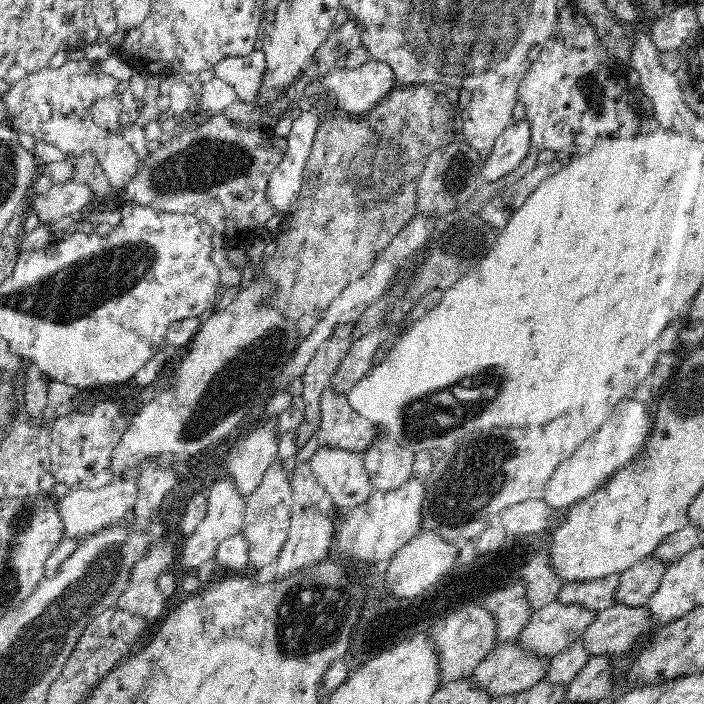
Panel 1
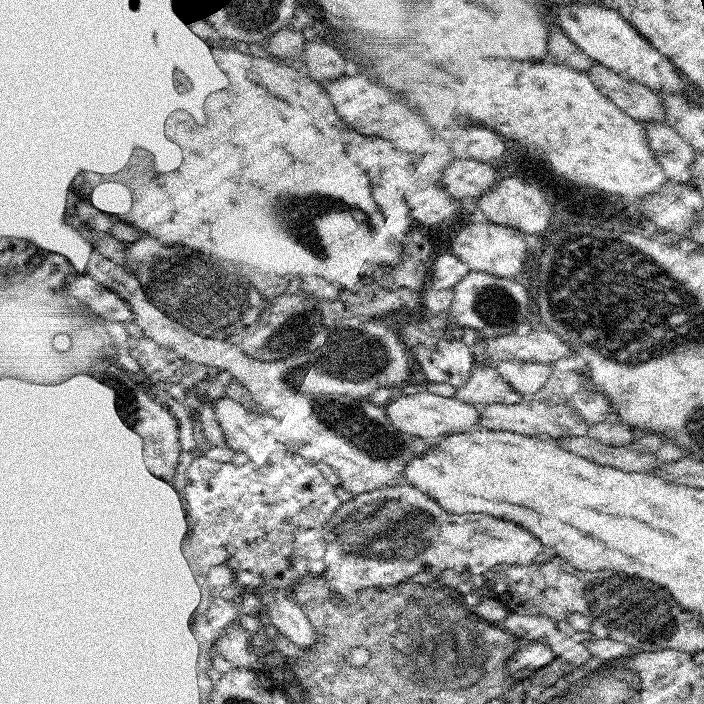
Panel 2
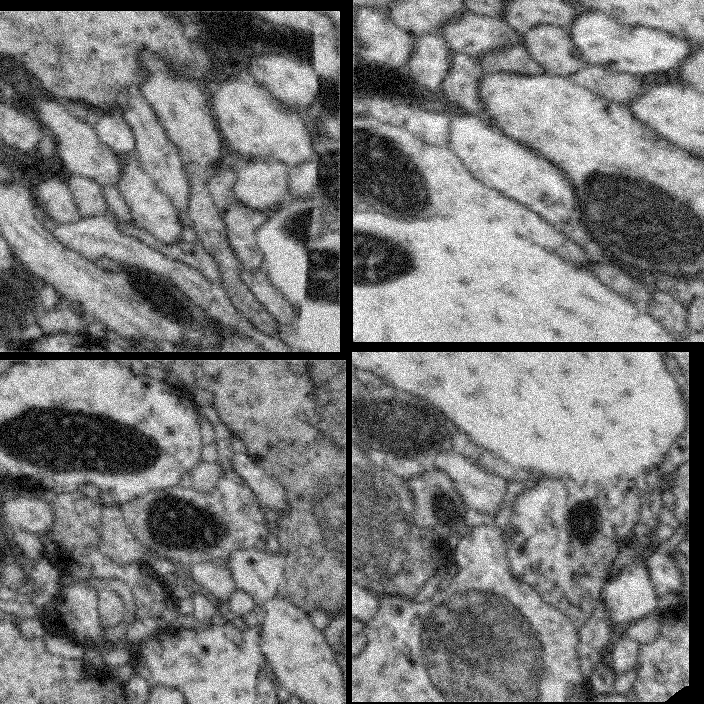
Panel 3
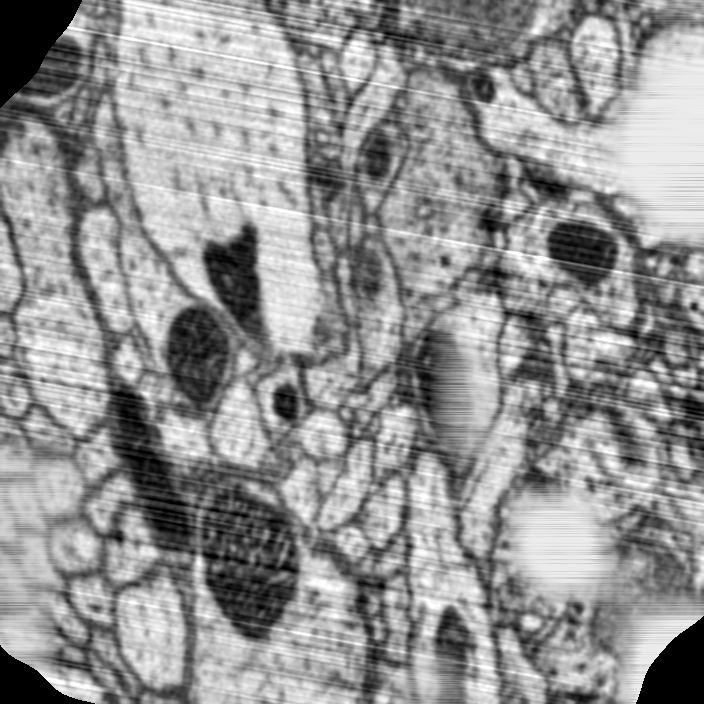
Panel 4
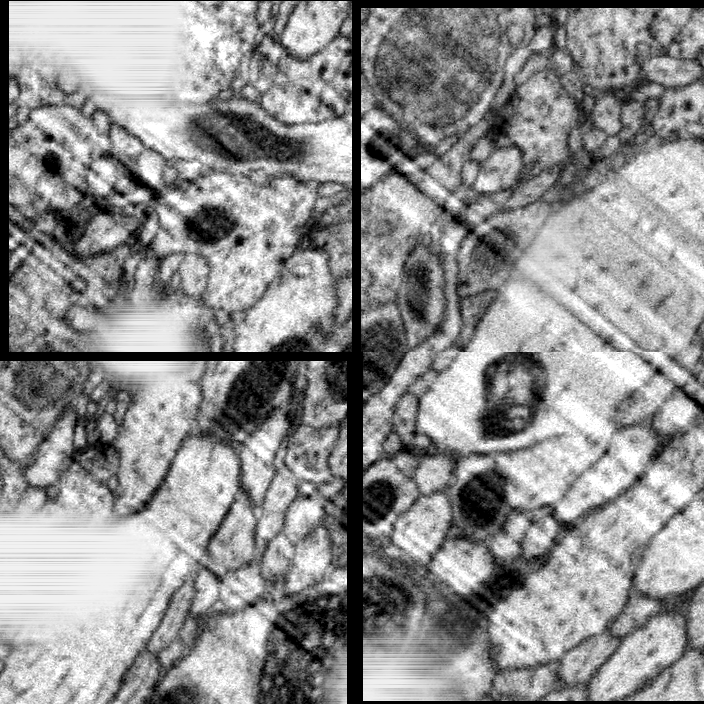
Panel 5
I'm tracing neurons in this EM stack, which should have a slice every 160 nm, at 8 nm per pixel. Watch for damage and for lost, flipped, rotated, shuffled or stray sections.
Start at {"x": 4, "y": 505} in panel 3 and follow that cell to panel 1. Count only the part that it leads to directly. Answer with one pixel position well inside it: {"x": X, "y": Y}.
{"x": 61, "y": 199}

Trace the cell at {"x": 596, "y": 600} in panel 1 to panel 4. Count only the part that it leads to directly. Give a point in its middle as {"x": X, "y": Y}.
{"x": 44, "y": 432}

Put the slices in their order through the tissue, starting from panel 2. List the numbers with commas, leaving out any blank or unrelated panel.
2, 5, 4, 1, 3

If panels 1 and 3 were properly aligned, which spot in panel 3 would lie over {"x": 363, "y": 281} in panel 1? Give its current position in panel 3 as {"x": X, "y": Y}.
{"x": 328, "y": 418}

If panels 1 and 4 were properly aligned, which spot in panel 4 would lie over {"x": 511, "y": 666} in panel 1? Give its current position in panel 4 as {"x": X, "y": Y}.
{"x": 62, "y": 505}

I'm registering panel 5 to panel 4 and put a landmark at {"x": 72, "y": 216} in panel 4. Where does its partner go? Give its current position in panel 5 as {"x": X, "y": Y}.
{"x": 653, "y": 458}

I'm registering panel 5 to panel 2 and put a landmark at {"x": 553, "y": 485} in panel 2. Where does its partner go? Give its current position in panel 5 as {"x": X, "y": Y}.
{"x": 182, "y": 524}

